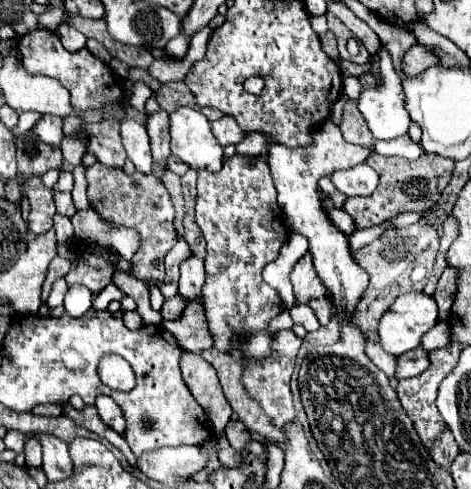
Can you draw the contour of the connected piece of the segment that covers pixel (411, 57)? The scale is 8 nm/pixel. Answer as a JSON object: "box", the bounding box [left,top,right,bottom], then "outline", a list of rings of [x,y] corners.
{"box":[403,46,437,76],"outline":[[[413,46],[411,50],[405,52],[405,58],[403,58],[403,72],[407,76],[417,76],[421,72],[425,72],[427,68],[435,66],[437,64],[437,58],[429,52],[425,52],[421,46]]]}

